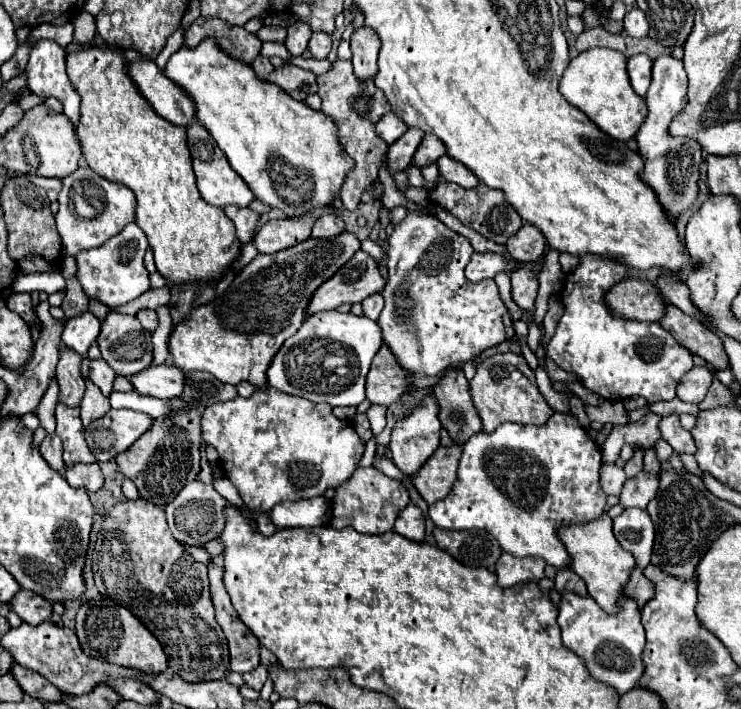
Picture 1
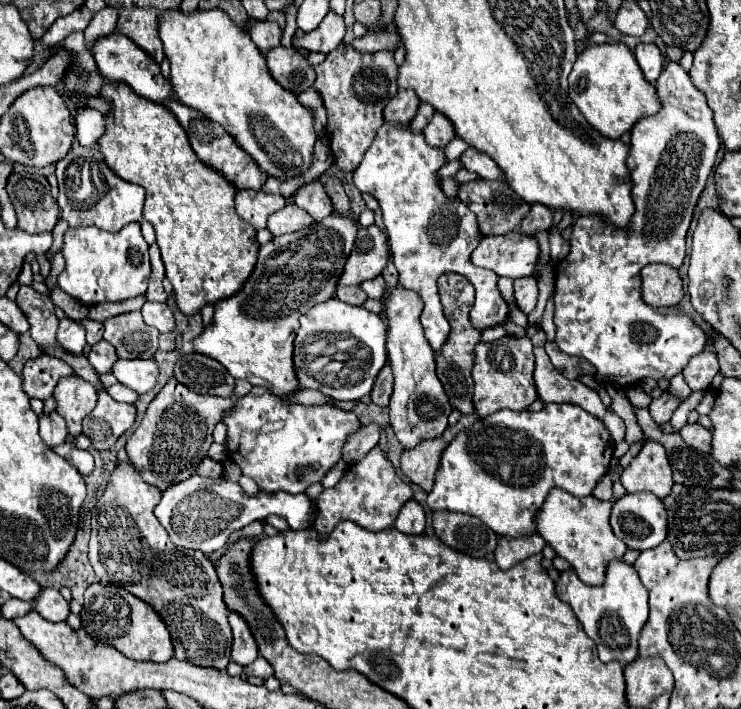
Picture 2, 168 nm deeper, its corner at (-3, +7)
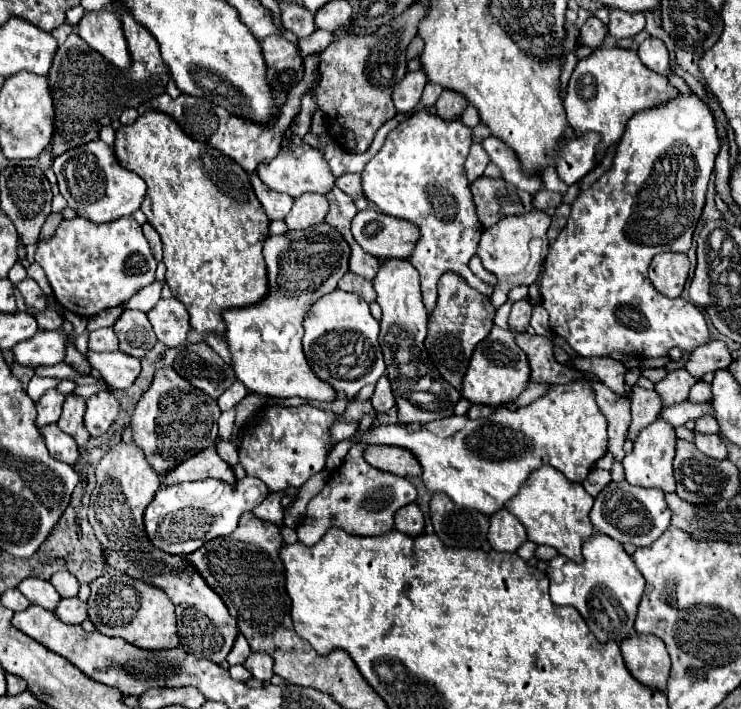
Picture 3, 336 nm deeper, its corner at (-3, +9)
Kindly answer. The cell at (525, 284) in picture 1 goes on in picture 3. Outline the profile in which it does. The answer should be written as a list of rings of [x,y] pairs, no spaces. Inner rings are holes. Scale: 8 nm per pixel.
[[[527,298],[515,302],[513,308],[511,308],[511,314],[509,314],[509,326],[513,330],[525,330],[529,326],[531,312],[533,312],[533,306],[529,304]]]

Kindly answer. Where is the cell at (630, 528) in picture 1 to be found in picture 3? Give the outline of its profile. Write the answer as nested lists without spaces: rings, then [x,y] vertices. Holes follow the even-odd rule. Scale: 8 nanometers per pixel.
[[[623,480],[611,482],[599,492],[591,510],[591,522],[599,532],[621,544],[631,542],[635,546],[651,546],[669,528],[671,510],[667,508],[665,494],[659,488],[637,488]]]

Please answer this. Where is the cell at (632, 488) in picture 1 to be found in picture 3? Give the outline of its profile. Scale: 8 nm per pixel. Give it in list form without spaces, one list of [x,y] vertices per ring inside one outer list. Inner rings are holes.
[[[661,416],[641,430],[635,448],[631,454],[623,458],[625,480],[633,486],[647,486],[647,488],[661,488],[663,492],[675,492],[675,478],[673,478],[673,456],[675,456],[675,432],[673,426],[667,424]]]

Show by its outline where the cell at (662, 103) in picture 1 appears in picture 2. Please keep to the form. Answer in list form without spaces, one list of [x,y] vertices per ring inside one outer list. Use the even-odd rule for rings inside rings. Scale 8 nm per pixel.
[[[669,62],[663,68],[657,80],[657,94],[663,102],[661,112],[639,120],[631,130],[627,168],[633,182],[631,198],[635,204],[635,212],[631,216],[629,228],[613,228],[599,214],[575,218],[573,234],[569,240],[569,254],[557,264],[555,274],[555,344],[565,354],[587,358],[597,368],[597,378],[613,378],[619,386],[627,386],[645,378],[671,378],[685,368],[691,356],[707,346],[707,334],[693,322],[691,316],[679,312],[679,306],[657,308],[645,304],[645,300],[641,298],[643,266],[651,262],[663,262],[679,269],[683,264],[685,236],[693,218],[693,210],[715,166],[715,156],[721,146],[713,122],[713,112],[707,106],[705,96],[693,86],[689,74],[677,62]]]

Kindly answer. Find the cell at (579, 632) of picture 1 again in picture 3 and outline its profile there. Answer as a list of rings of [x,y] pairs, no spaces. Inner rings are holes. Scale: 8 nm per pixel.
[[[597,534],[583,544],[583,558],[583,564],[575,564],[565,556],[557,556],[549,562],[547,576],[551,580],[551,600],[557,606],[577,608],[601,644],[611,640],[623,642],[635,634],[635,616],[645,592],[643,574],[623,546],[605,534]]]

